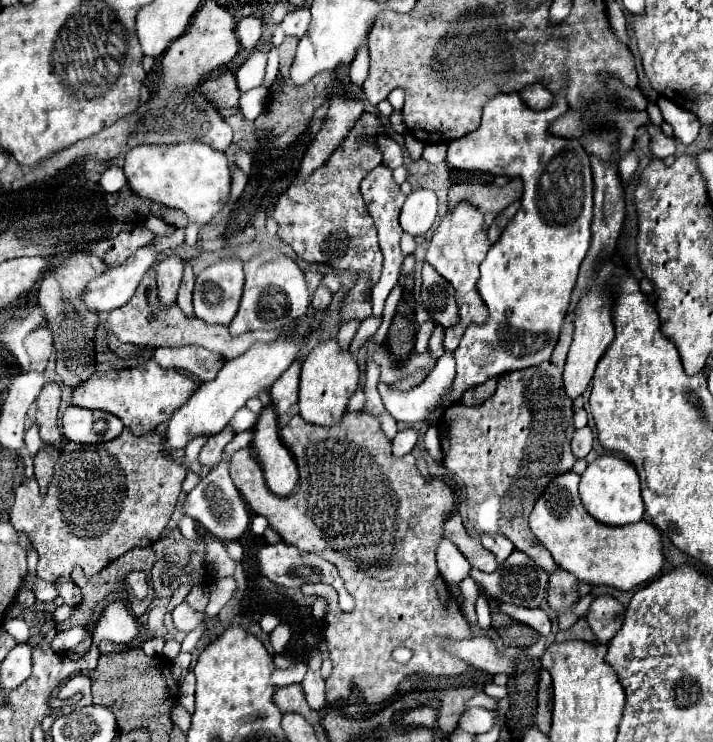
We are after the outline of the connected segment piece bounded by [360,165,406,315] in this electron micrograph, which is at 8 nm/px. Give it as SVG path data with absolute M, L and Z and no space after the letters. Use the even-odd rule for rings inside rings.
M378 165L376 169L372 169L364 179L362 179L362 185L360 185L360 193L364 197L364 203L368 207L368 213L372 215L374 219L374 225L378 229L378 239L380 239L380 249L384 253L384 269L382 269L382 275L378 279L378 283L372 287L372 303L374 303L374 311L372 315L382 315L382 309L384 309L384 301L388 297L388 293L392 291L392 287L398 283L398 277L400 277L400 269L402 269L402 261L404 261L404 255L400 251L400 235L402 235L402 227L398 223L398 215L400 215L400 209L404 205L404 199L406 195L400 191L400 187L394 183L392 179L392 171L384 165Z

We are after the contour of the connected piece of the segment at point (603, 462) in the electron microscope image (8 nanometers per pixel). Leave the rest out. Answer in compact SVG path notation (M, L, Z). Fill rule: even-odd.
M602 455L586 467L580 481L580 499L584 509L604 525L622 527L640 521L644 515L644 503L640 497L640 477L626 459L616 455Z

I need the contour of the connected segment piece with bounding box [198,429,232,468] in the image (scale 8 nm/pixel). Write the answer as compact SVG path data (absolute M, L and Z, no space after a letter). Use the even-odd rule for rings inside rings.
M230 429L221 431L219 434L211 437L206 445L202 447L202 451L200 451L200 457L198 457L200 465L208 468L214 467L218 457L220 457L220 453L222 453L222 449L230 442L230 437L232 437Z

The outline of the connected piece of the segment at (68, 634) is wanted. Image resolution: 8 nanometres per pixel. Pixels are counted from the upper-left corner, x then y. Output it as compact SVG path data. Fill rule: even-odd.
M72 627L68 631L58 631L52 637L52 641L48 643L48 651L66 653L66 651L70 651L72 647L76 647L84 639L84 633L86 633L84 627Z

